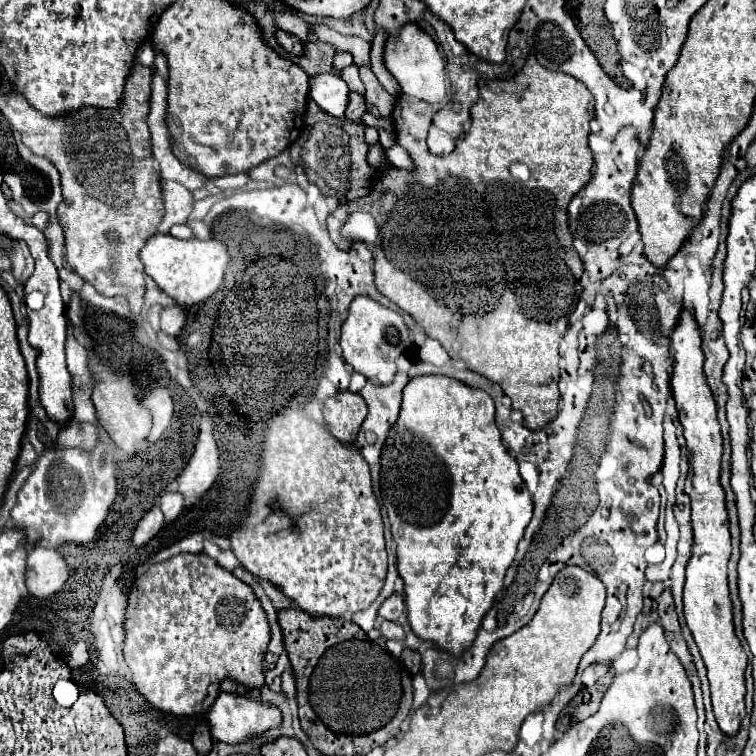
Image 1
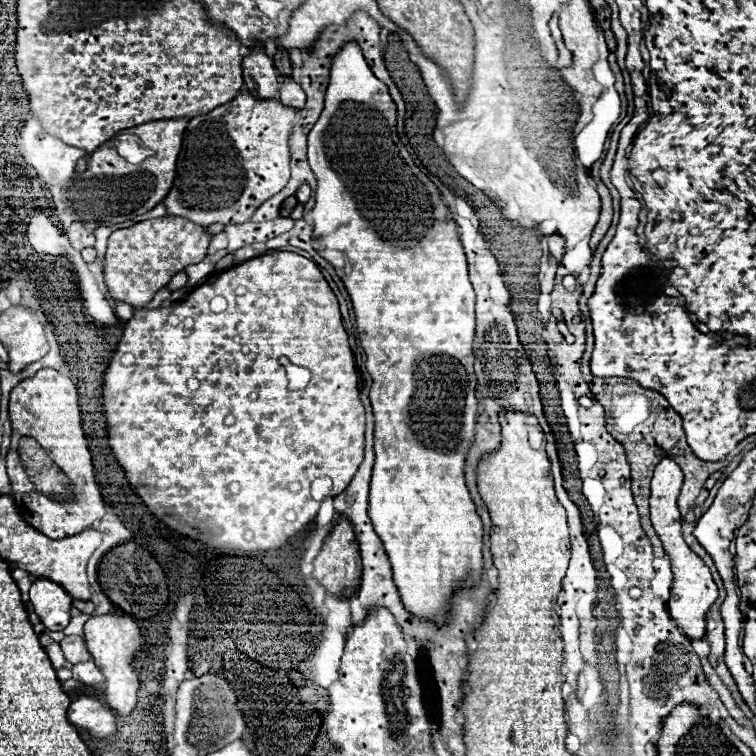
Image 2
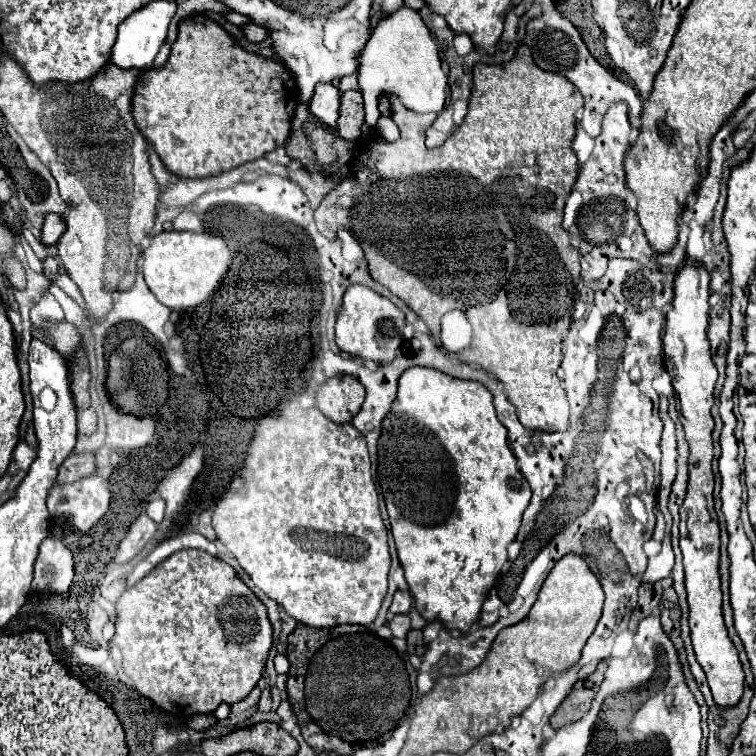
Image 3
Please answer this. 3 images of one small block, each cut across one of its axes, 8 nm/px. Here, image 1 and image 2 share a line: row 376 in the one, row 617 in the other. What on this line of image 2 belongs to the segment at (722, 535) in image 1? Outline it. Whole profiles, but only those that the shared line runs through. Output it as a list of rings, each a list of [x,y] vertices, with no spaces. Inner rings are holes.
[[[664,458],[656,468],[652,476],[652,496],[650,496],[650,518],[656,534],[660,536],[666,554],[670,556],[672,572],[674,572],[674,584],[668,600],[668,612],[676,620],[676,626],[690,638],[690,640],[702,640],[706,634],[706,612],[714,604],[718,596],[718,588],[712,580],[710,568],[702,562],[702,558],[690,550],[690,546],[684,542],[680,532],[680,512],[678,512],[678,494],[684,484],[684,474],[680,466],[672,458]]]

